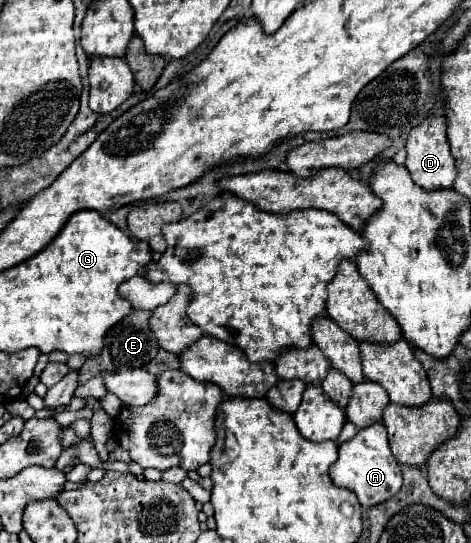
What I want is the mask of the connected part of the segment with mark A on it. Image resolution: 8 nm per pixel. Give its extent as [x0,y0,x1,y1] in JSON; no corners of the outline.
[329,422,403,508]

